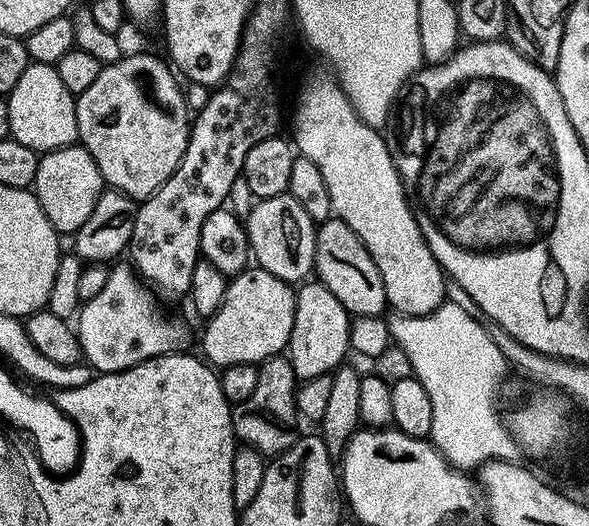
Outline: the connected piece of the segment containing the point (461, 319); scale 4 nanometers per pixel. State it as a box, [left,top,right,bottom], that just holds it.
[388,302,517,470]

